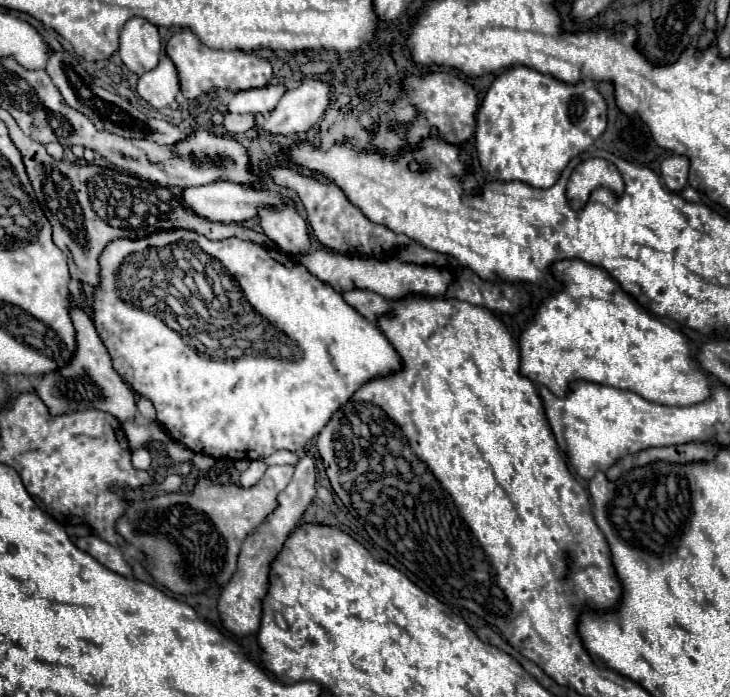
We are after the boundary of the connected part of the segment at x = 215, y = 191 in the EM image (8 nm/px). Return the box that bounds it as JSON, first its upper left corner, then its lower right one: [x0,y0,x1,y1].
[180,182,282,222]

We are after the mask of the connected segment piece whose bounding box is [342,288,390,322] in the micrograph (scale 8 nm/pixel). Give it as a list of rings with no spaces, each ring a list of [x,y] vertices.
[[[360,288],[344,290],[342,298],[370,322],[374,322],[378,316],[382,316],[390,310],[388,300],[378,296],[376,292],[370,292],[370,290],[360,290]]]

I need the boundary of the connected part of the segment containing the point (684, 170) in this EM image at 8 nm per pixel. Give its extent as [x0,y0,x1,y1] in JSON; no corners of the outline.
[662,156,690,192]

